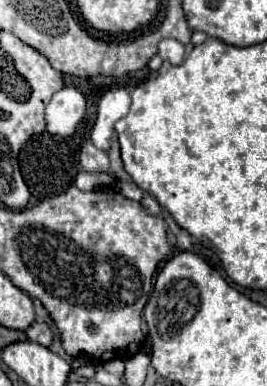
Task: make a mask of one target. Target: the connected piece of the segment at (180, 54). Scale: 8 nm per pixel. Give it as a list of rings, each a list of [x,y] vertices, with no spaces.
[[[162,39],[158,45],[158,55],[164,61],[170,61],[174,65],[180,65],[184,59],[184,45],[178,43],[176,39]]]

